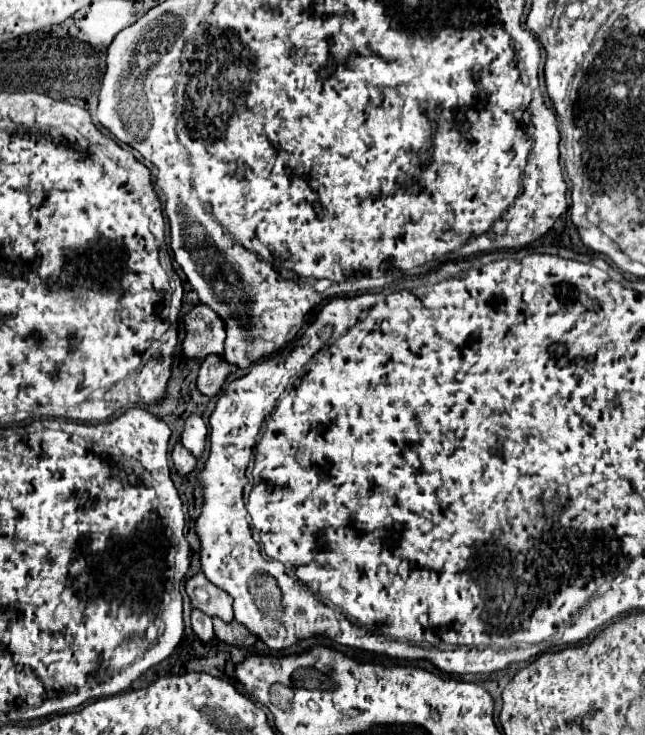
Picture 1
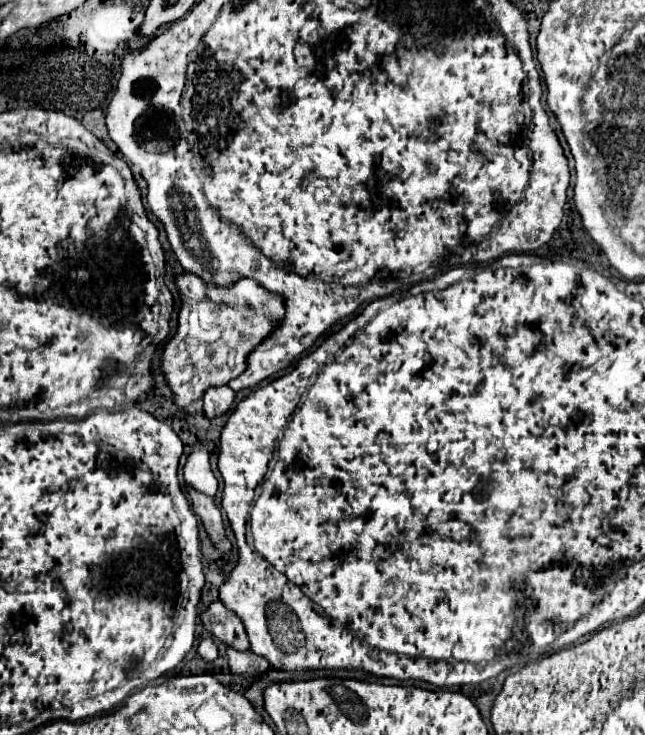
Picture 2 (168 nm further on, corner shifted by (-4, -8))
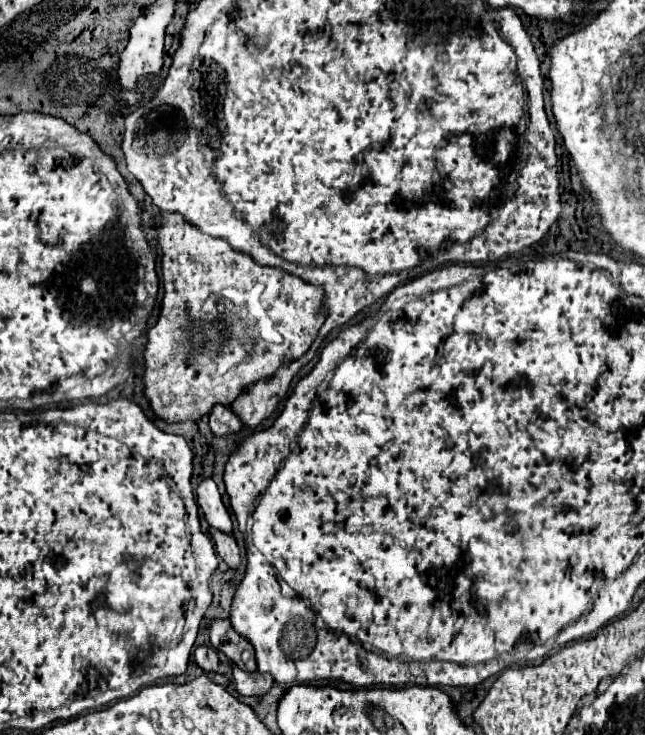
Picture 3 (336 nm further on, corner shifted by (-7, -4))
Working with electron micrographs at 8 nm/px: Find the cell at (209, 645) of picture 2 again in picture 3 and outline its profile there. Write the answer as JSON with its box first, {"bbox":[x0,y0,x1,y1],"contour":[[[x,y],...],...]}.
{"bbox":[194,645,218,673],"contour":[[[206,645],[198,647],[194,651],[194,661],[206,673],[216,673],[218,671],[218,653],[212,647],[206,647]]]}

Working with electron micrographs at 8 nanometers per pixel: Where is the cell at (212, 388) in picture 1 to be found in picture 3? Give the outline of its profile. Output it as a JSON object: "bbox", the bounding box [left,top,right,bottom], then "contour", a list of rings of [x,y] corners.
{"bbox":[210,405,242,437],"contour":[[[216,405],[216,409],[212,409],[212,413],[210,413],[210,429],[218,437],[226,437],[226,435],[238,433],[242,429],[242,425],[228,407]]]}

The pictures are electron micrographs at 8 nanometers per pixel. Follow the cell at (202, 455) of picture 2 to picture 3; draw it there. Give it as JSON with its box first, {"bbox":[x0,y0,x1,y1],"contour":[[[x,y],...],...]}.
{"bbox":[198,479,232,535],"contour":[[[206,479],[198,485],[198,505],[200,509],[204,511],[204,517],[206,521],[222,531],[222,533],[228,533],[232,535],[232,521],[230,521],[230,513],[226,509],[226,505],[222,503],[222,497],[218,493],[218,487],[212,479]]]}

